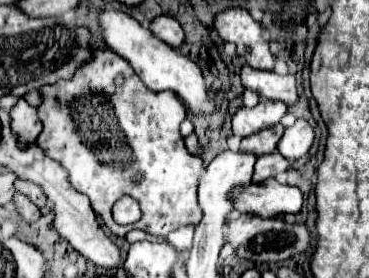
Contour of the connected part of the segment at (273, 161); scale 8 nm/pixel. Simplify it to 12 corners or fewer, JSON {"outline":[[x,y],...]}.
{"outline":[[264,154],[256,160],[252,182],[260,184],[290,168],[282,154]]}

